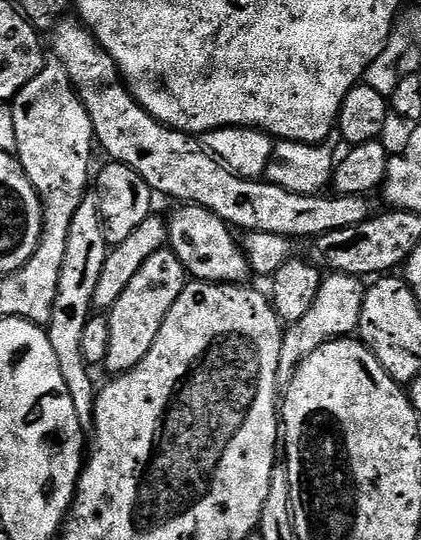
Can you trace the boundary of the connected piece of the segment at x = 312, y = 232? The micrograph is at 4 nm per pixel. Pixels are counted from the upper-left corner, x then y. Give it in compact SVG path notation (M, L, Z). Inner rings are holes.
M62 16L54 24L51 36L52 56L67 71L70 85L76 89L91 119L96 144L105 148L109 156L106 158L131 167L154 194L174 197L177 203L201 205L234 230L243 229L246 234L267 232L290 239L318 238L327 232L355 227L370 218L368 196L292 193L266 179L240 177L226 169L196 136L157 121L134 99L111 55L105 53L97 37L76 16Z

